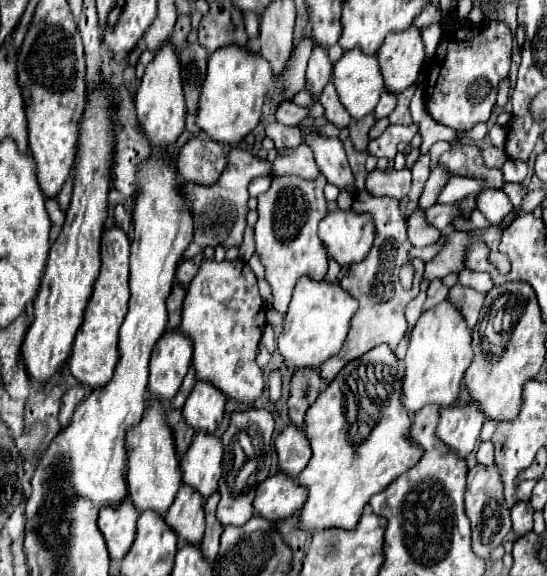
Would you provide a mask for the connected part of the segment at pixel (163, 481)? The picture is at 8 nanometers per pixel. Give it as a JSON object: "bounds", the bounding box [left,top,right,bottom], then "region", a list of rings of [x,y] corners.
{"bounds":[126,398,182,514],"region":[[[156,398],[148,400],[142,420],[138,426],[132,426],[126,434],[126,456],[128,456],[128,496],[132,504],[142,510],[156,510],[158,514],[166,514],[178,488],[182,486],[182,472],[180,472],[180,458],[174,450],[174,438],[170,438],[170,426],[166,426],[166,410],[164,402]]]}

